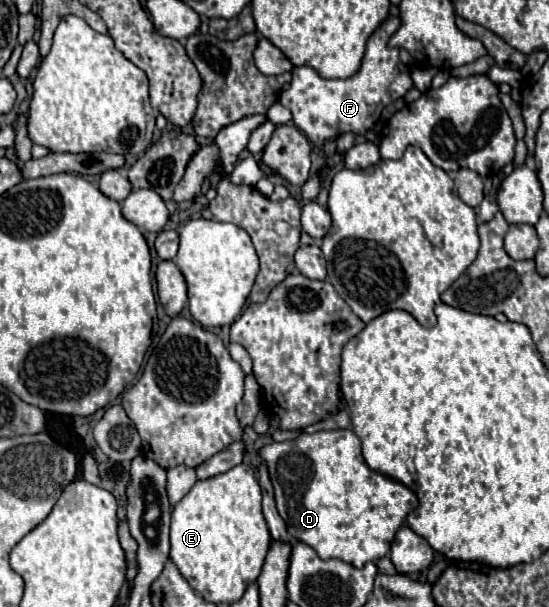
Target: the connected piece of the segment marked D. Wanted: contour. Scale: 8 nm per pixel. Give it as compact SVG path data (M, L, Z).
M351 429L317 431L313 435L301 433L293 441L265 445L261 455L269 467L277 509L287 523L289 535L311 545L321 559L341 559L357 569L369 561L379 561L389 553L391 541L399 527L405 523L409 511L417 509L419 505L415 493L409 491L403 483L373 471L365 463L361 455L361 441Z

